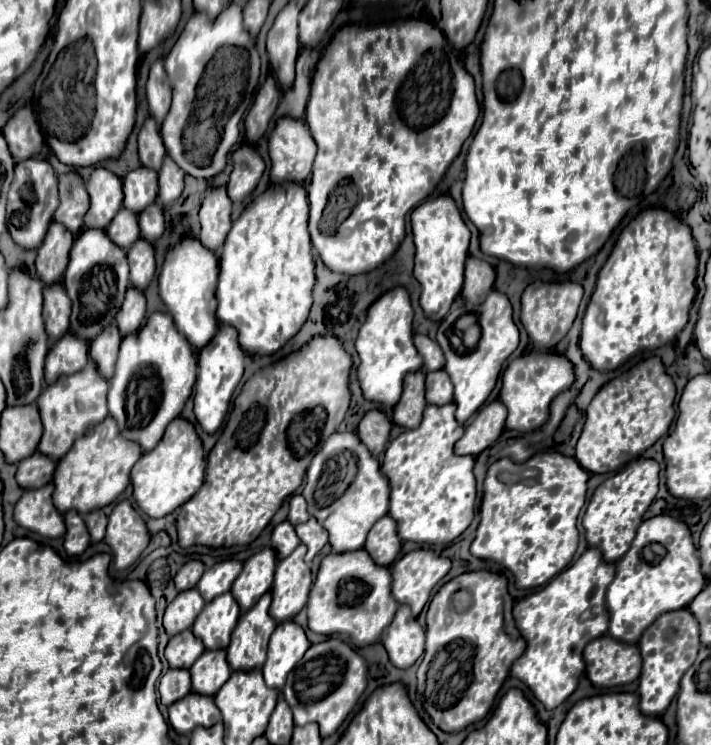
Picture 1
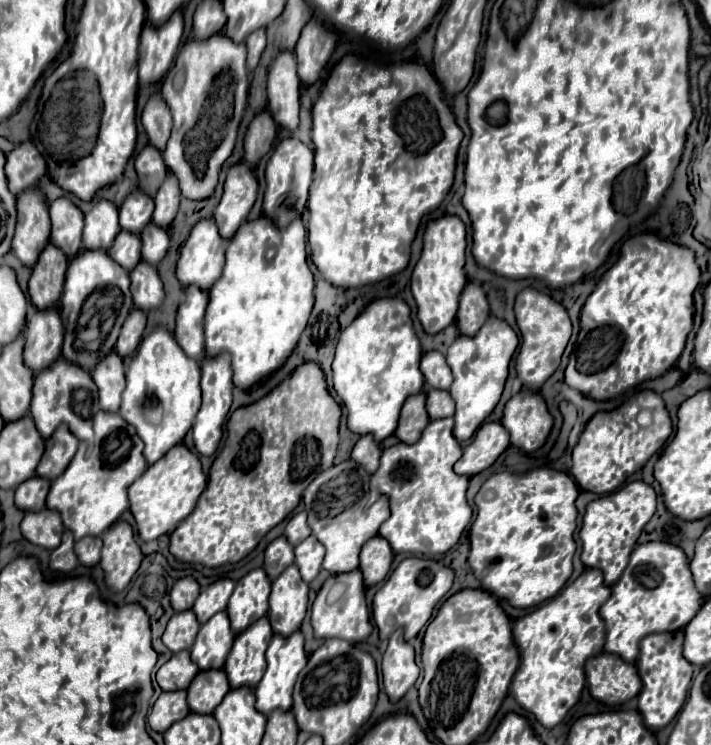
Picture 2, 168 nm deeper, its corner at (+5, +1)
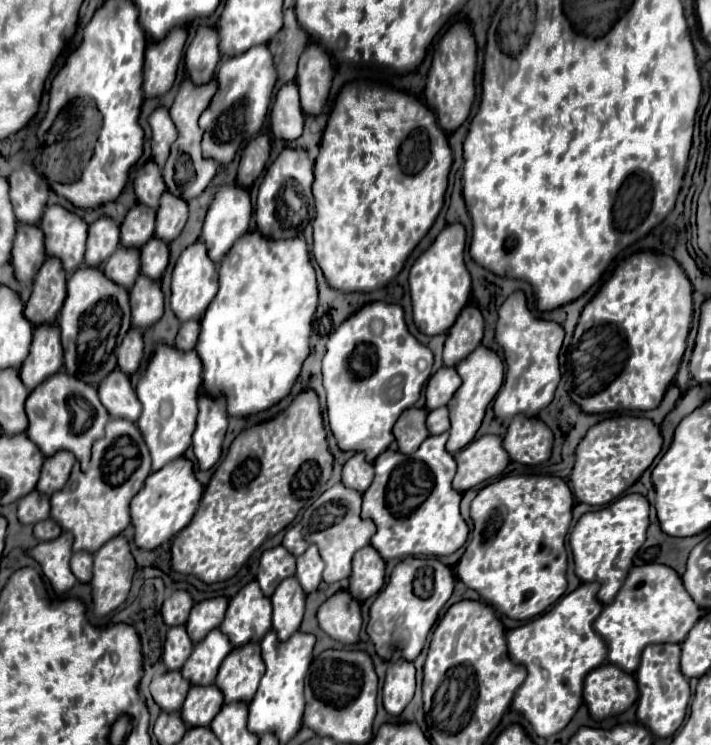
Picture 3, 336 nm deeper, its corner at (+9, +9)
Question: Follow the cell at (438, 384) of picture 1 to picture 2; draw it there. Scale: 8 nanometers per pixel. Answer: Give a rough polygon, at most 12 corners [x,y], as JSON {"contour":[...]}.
{"contour":[[439,388],[427,390],[429,418],[453,416],[453,398]]}

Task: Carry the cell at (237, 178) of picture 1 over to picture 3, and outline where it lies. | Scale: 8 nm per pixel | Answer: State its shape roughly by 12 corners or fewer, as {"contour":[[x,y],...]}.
{"contour":[[245,188],[215,194],[201,240],[219,264],[249,232],[253,214]]}

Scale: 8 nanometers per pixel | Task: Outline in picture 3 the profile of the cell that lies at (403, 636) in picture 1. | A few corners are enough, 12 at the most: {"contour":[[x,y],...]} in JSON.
{"contour":[[415,666],[387,668],[383,706],[399,716],[415,694]]}

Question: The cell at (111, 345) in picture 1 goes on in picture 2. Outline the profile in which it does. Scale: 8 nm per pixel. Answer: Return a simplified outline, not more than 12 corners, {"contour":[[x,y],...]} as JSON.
{"contour":[[113,350],[91,376],[99,406],[117,412],[125,388],[125,366]]}

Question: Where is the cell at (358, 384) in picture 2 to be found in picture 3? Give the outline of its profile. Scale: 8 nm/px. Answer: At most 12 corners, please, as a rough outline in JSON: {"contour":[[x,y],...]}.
{"contour":[[371,302],[323,358],[337,448],[373,464],[433,374],[403,308]]}

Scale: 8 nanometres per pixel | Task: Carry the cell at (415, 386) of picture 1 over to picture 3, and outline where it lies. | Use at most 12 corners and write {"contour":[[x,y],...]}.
{"contour":[[409,408],[393,428],[399,452],[409,454],[429,436],[427,410]]}

